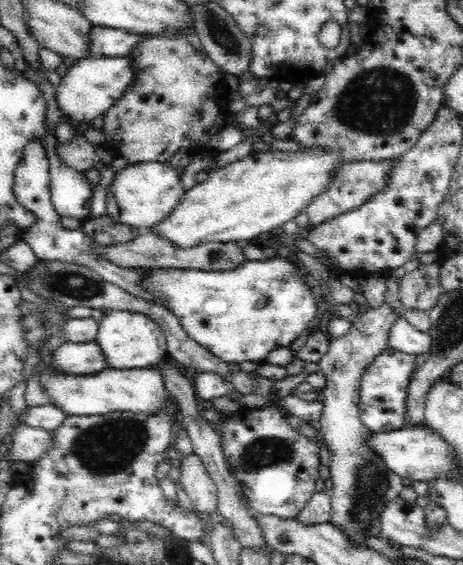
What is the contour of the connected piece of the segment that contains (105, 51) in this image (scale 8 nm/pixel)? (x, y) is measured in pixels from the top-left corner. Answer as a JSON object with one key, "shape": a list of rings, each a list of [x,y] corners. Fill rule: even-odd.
{"shape":[[[92,26],[90,35],[92,56],[124,58],[131,55],[142,42],[142,34],[127,33],[117,28]]]}

